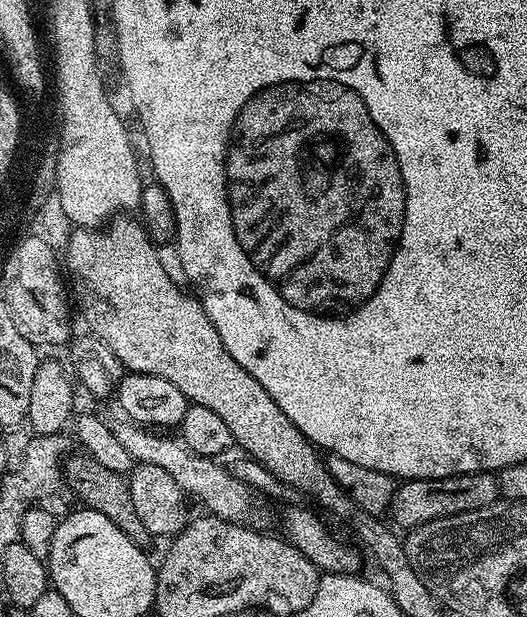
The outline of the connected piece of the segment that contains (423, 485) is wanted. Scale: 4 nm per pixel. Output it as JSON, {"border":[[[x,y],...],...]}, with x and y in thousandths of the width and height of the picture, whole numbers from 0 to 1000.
{"border":[[[886,765],[837,778],[770,778],[753,789],[744,809],[742,848],[753,857],[780,859],[831,840],[884,833],[892,827],[915,827],[915,820],[930,820],[947,809],[949,780],[930,765]]]}

